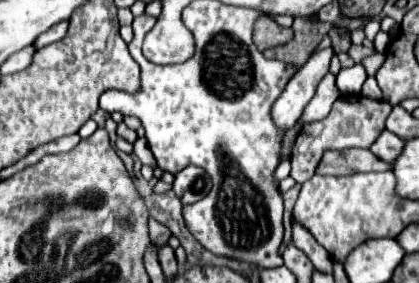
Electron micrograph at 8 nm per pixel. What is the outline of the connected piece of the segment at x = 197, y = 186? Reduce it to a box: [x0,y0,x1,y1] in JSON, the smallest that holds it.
[172,166,210,204]

